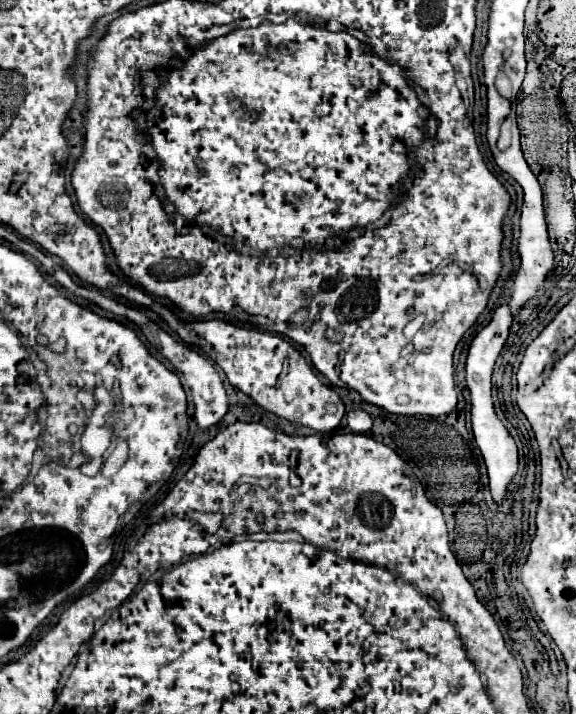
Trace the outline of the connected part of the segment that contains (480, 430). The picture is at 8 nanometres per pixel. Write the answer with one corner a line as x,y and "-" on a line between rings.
503,304
495,310
491,322
473,338
471,346
469,346
469,354
467,354
467,364
465,364
465,374
467,374
467,386
471,390
471,428
473,428
473,436
475,442
483,454
485,466
487,466
487,474
489,474
489,490
491,496
495,500
495,504
503,504
509,484
513,482
517,470
519,470
519,454
517,454
517,444
511,438
509,430
503,426
503,422
497,418
495,414
495,406
493,406
493,398
491,398
491,374
493,374
493,366
497,356
501,354
507,336
509,336
509,328
511,328
511,312
509,306

